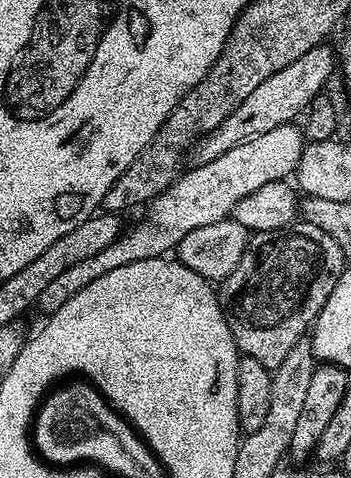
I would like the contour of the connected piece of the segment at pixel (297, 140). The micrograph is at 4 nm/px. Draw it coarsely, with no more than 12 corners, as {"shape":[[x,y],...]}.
{"shape":[[287,123],[187,168],[148,216],[42,289],[50,316],[110,269],[167,256],[190,229],[295,172]]}

